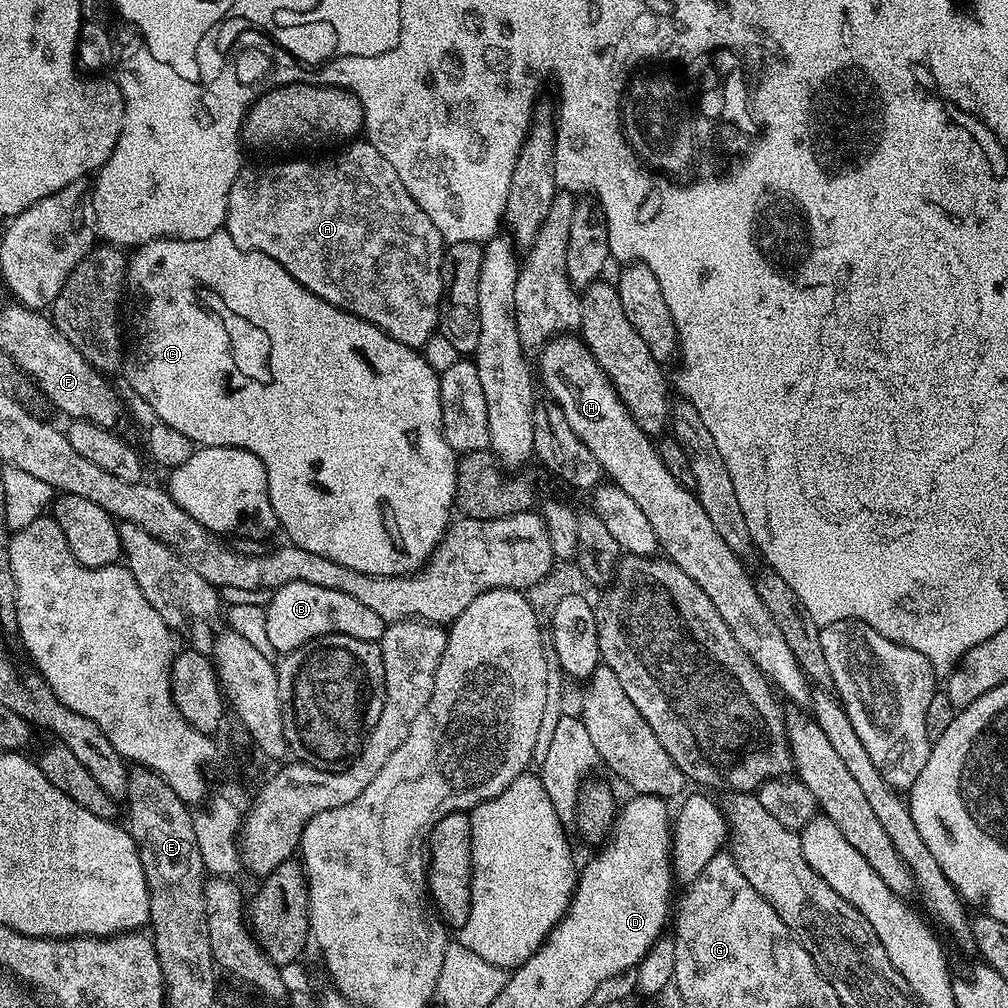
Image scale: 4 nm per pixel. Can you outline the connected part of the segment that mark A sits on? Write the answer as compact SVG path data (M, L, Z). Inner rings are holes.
M352 142L341 147L337 156L310 162L308 158L284 158L281 164L272 164L269 168L241 167L238 178L234 178L234 186L230 186L228 195L228 209L224 219L224 228L234 238L239 248L247 248L249 252L261 252L274 262L283 266L299 284L306 286L308 292L313 292L318 298L330 302L344 312L354 314L374 326L378 326L390 338L402 342L406 346L417 350L423 349L424 343L438 332L440 322L440 295L442 294L442 258L444 257L445 243L442 234L438 234L438 226L430 222L426 210L414 202L414 198L406 190L402 178L398 178L398 170L378 154L378 150L367 142Z

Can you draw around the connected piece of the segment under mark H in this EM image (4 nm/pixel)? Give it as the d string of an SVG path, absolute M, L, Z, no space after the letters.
M561 334L549 340L543 348L539 349L538 356L540 356L538 376L539 379L540 376L544 379L544 388L549 392L547 395L559 404L561 410L565 412L566 421L569 422L570 429L572 429L574 434L586 444L587 449L590 450L590 453L592 453L594 458L597 459L597 462L600 463L603 475L607 477L611 483L618 485L622 490L626 490L626 494L630 494L630 498L634 498L634 502L638 502L638 510L642 510L642 514L646 514L646 519L649 520L651 528L654 529L659 551L663 553L667 559L673 560L683 572L690 574L690 578L694 578L694 582L698 582L698 586L702 586L702 591L706 594L706 598L710 598L710 602L714 602L714 610L718 610L718 614L722 614L722 622L726 622L726 626L730 626L730 634L734 634L734 642L738 642L738 646L742 646L744 653L754 662L754 666L758 666L758 670L768 680L769 684L772 685L773 689L775 689L785 701L787 701L786 699L793 700L793 702L796 703L793 705L807 705L809 701L811 701L813 693L808 675L804 673L802 666L798 662L798 658L794 656L794 652L790 650L790 646L786 644L786 640L782 636L781 631L778 630L777 623L771 618L770 611L766 608L765 603L762 602L762 598L758 596L758 590L756 589L756 582L753 575L749 575L747 570L744 569L743 564L745 563L741 560L741 557L736 556L734 552L730 550L730 546L726 546L726 542L722 542L722 538L718 535L718 530L714 530L714 525L710 523L710 518L706 515L706 510L702 510L702 506L698 502L695 491L689 490L684 484L680 484L678 478L674 478L674 474L670 474L670 470L666 470L666 466L660 457L659 447L653 442L649 433L643 432L638 426L638 422L634 422L634 418L628 412L628 407L624 405L622 398L617 394L616 387L608 381L608 375L600 369L595 358L590 354L590 350L584 345L583 339L577 338L572 334Z

